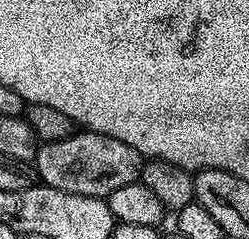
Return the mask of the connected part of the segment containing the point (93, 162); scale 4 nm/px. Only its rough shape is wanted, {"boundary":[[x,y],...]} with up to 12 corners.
{"boundary":[[74,132],[38,145],[37,177],[108,199],[138,181],[131,144]]}

